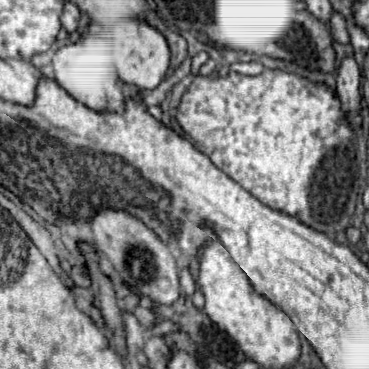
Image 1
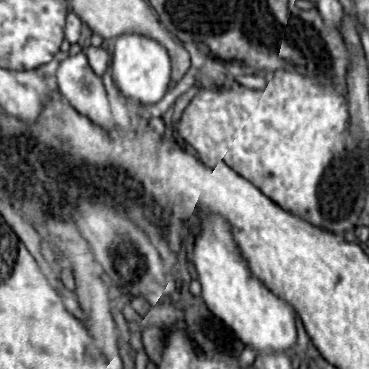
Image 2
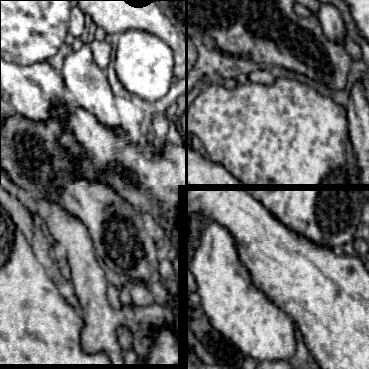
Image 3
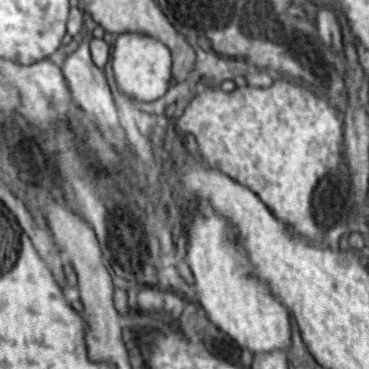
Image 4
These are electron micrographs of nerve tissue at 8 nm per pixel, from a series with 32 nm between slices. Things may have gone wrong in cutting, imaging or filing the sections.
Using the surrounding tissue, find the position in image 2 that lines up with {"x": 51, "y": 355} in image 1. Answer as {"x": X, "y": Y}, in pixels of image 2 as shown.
{"x": 40, "y": 357}

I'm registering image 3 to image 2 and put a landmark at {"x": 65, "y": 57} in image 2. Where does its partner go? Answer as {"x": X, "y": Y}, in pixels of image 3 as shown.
{"x": 70, "y": 51}

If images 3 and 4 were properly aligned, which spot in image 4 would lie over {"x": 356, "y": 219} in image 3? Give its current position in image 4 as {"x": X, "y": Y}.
{"x": 353, "y": 213}

